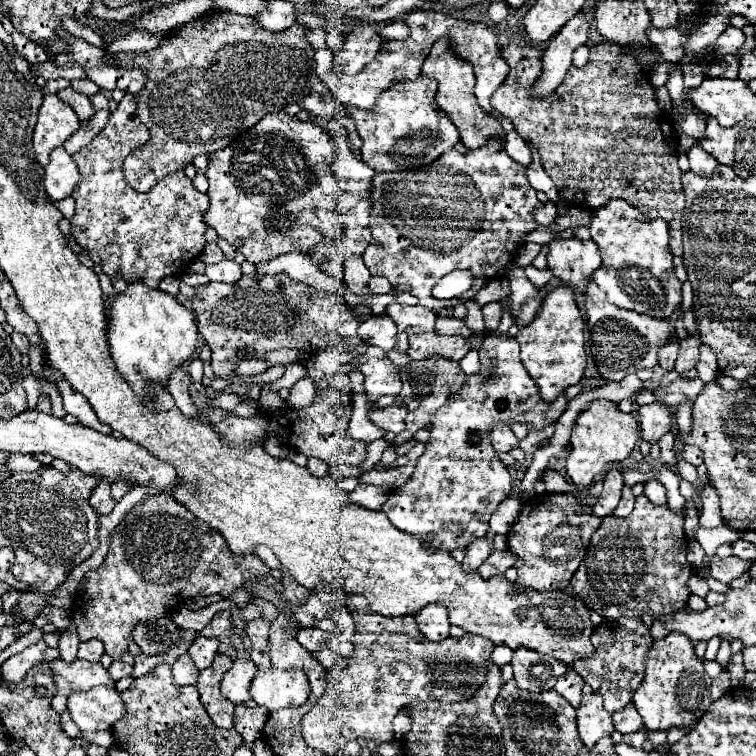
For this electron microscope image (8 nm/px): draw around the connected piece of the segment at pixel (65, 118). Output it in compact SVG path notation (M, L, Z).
M46 95L38 111L38 123L34 127L34 153L36 161L46 167L52 149L60 147L72 133L80 129L78 117L70 105L56 95Z

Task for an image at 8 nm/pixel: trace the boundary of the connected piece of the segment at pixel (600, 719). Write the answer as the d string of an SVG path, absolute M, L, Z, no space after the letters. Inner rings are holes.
M588 693L582 695L582 705L578 713L578 731L586 747L594 747L600 737L614 733L612 715L602 707L602 695Z

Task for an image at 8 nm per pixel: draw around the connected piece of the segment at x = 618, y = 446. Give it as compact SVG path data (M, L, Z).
M606 399L592 401L590 407L578 415L572 427L572 437L570 437L572 453L566 459L566 473L570 475L572 483L578 485L580 489L590 487L606 469L604 465L614 461L624 461L632 453L638 435L640 435L638 423L632 413L622 413L616 403Z

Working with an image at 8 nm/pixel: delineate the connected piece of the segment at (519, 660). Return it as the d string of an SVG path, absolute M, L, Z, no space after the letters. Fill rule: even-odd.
M518 647L514 651L512 667L516 685L532 693L550 691L558 681L558 677L568 671L566 663L554 659L552 655L530 651L528 647Z

